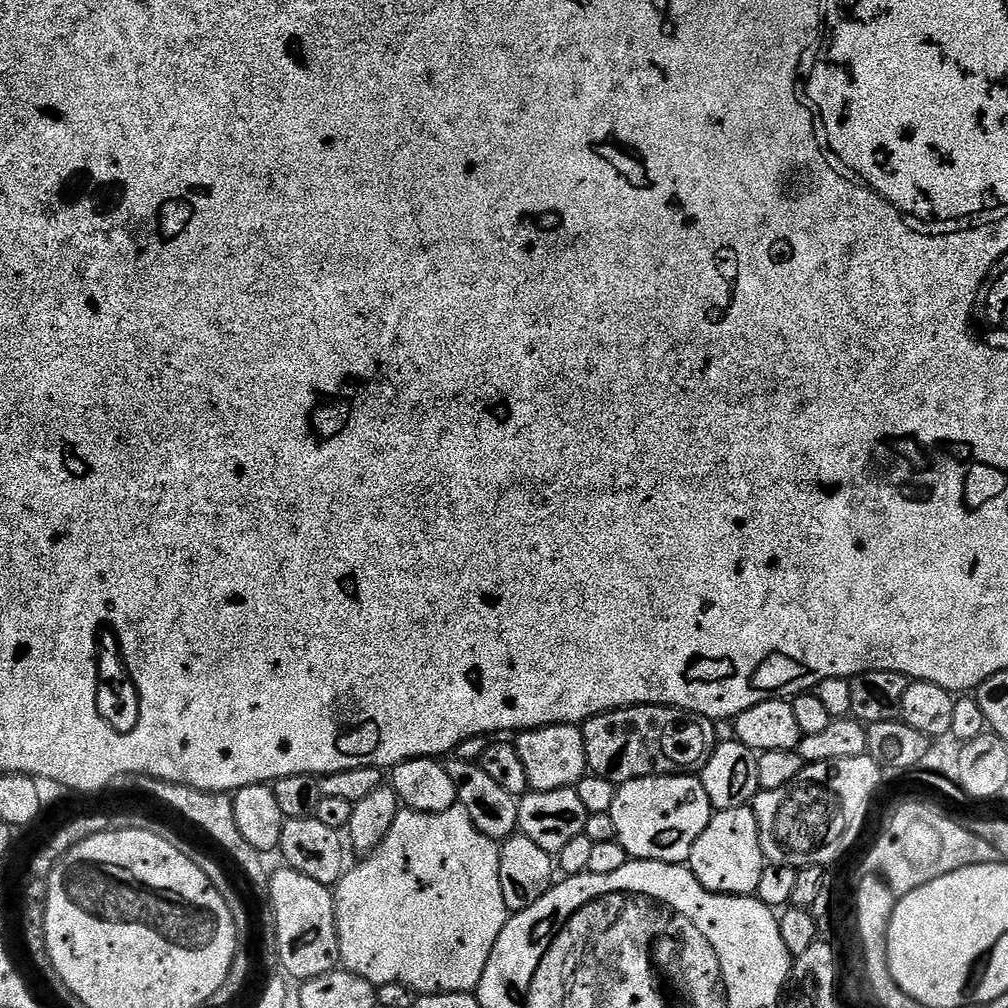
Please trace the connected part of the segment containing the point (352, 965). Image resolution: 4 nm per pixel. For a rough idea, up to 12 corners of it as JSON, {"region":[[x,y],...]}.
{"region":[[462,807],[335,885],[340,964],[475,993],[509,910]]}

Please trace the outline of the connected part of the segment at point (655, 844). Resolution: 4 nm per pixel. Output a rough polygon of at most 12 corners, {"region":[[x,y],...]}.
{"region":[[699,775],[619,785],[629,857],[687,865],[714,809]]}

